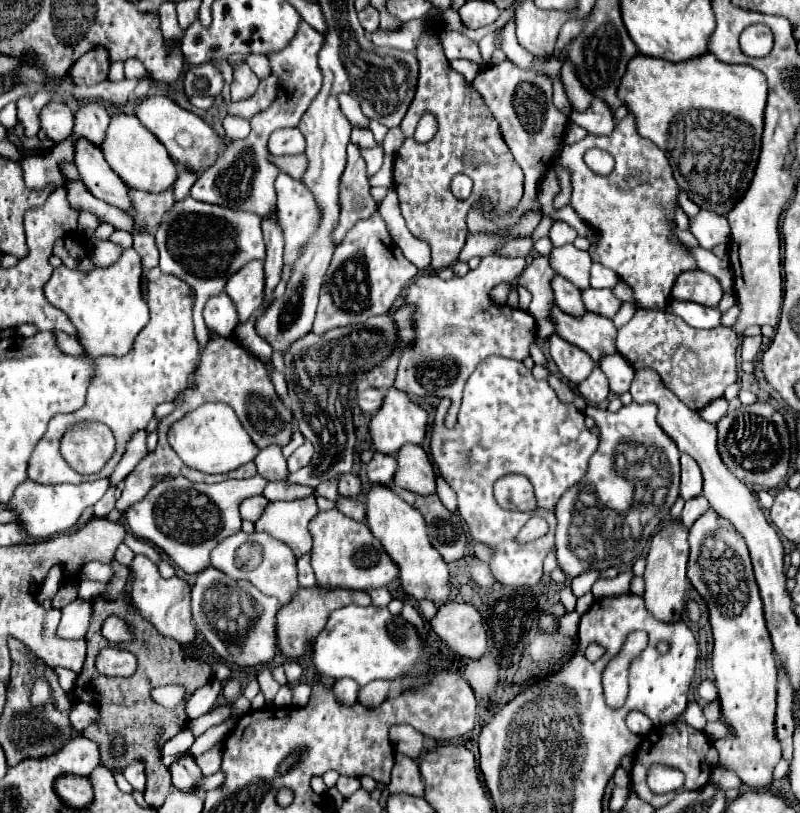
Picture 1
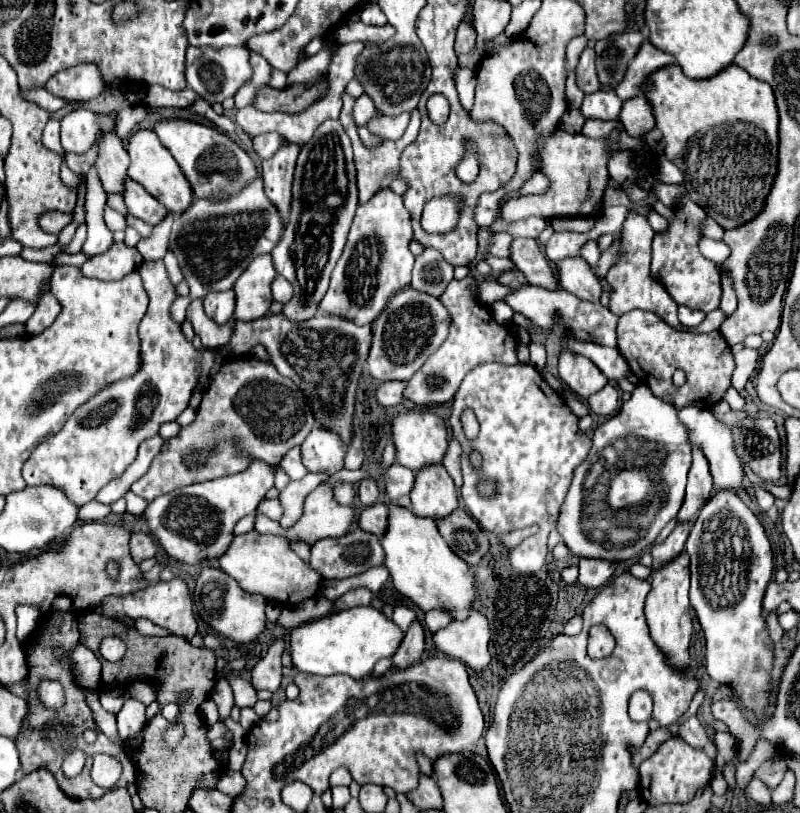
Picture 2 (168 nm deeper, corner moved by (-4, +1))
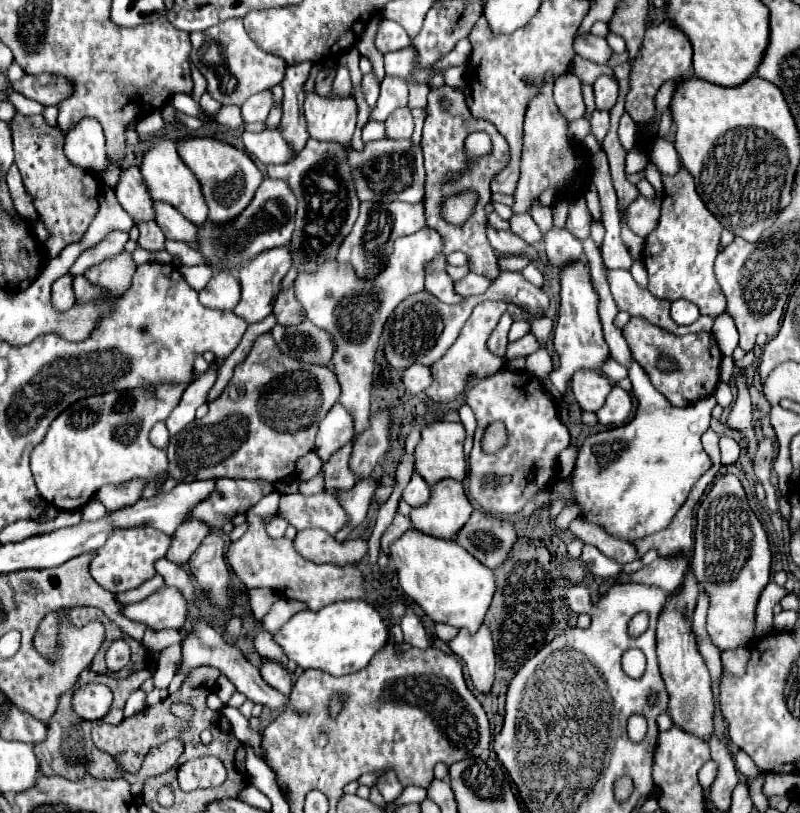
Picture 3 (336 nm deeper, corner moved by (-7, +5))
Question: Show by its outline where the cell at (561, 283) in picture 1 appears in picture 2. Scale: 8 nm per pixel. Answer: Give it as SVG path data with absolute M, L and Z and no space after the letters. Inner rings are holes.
M515 238L511 244L511 260L527 276L529 284L547 286L547 290L561 290L557 276L545 256L539 252L537 240L533 238Z

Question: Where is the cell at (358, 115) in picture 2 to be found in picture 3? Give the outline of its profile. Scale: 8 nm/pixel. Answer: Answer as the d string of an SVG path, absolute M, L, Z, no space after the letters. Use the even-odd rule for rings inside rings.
M378 16L378 18L370 20L368 26L366 26L366 30L364 30L364 34L362 34L362 38L360 38L358 44L356 44L356 48L360 50L360 54L366 56L366 58L370 58L370 62L372 62L372 66L374 66L374 74L378 76L378 80L384 78L384 60L382 60L384 54L376 48L374 38L376 38L378 24L380 24L382 20L384 20L384 16Z

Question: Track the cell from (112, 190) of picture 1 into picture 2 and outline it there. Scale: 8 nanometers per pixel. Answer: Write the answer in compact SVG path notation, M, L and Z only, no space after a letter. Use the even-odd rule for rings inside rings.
M131 178L125 180L125 190L123 190L123 200L125 200L125 206L127 210L135 216L135 218L141 218L143 222L147 224L157 224L159 220L165 218L167 210L165 206L161 206L161 202L157 202L151 194L147 194L143 190L141 184L133 182Z

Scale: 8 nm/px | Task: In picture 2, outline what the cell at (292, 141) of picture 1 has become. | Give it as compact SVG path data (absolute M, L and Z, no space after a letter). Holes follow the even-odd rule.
M269 132L269 134L261 134L253 140L253 148L261 158L271 158L281 146L283 146L285 138L277 132Z

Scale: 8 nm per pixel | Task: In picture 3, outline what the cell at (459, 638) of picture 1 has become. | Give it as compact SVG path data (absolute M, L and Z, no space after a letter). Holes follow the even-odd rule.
M484 624L474 634L468 630L460 630L460 634L448 646L464 662L474 688L482 694L490 694L494 684L496 656L488 626Z

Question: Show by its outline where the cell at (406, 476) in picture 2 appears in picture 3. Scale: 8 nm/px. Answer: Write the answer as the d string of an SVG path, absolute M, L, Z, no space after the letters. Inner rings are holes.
M418 474L412 476L410 484L404 488L404 494L402 498L412 506L412 508L418 508L418 506L424 506L430 498L430 486L424 482L424 478L420 478Z

